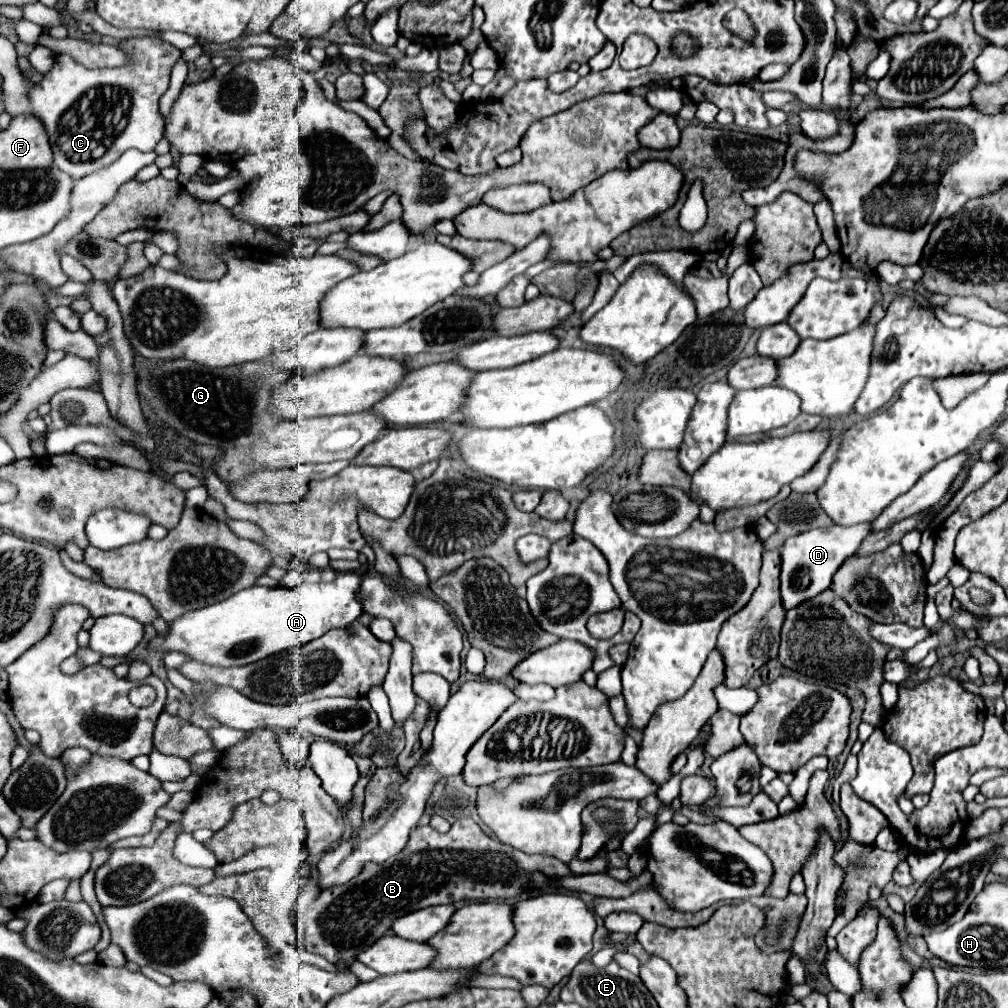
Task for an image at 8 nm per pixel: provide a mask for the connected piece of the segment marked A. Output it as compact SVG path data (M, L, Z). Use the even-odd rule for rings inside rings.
M338 573L330 583L302 583L296 589L288 587L248 587L228 597L226 601L188 611L174 623L170 623L168 635L158 635L152 641L152 649L182 651L184 655L218 667L248 665L268 655L300 647L318 639L330 629L350 625L362 615L362 603L358 599L362 575Z

